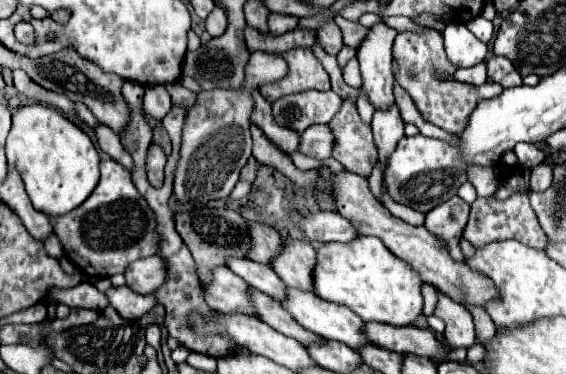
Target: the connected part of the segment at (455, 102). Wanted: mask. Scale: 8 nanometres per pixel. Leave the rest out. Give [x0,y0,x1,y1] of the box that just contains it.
[392,29,503,135]

